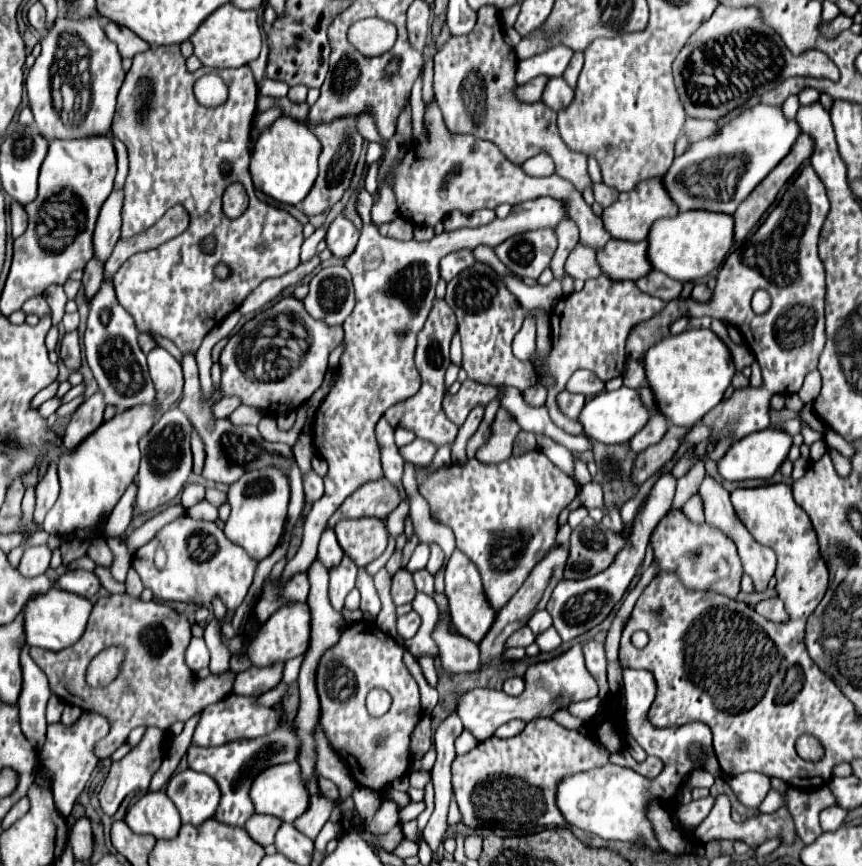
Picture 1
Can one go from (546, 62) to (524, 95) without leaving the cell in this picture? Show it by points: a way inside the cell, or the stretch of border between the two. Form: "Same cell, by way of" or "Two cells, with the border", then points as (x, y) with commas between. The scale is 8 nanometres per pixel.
Two cells, with the border (518, 85), (524, 85), (525, 83), (528, 83), (531, 79), (534, 79), (539, 75), (548, 75), (551, 79)

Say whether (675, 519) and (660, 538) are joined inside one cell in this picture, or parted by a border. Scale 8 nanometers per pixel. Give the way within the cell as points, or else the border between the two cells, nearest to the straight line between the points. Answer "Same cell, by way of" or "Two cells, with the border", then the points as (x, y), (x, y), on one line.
Same cell, by way of (661, 529)

